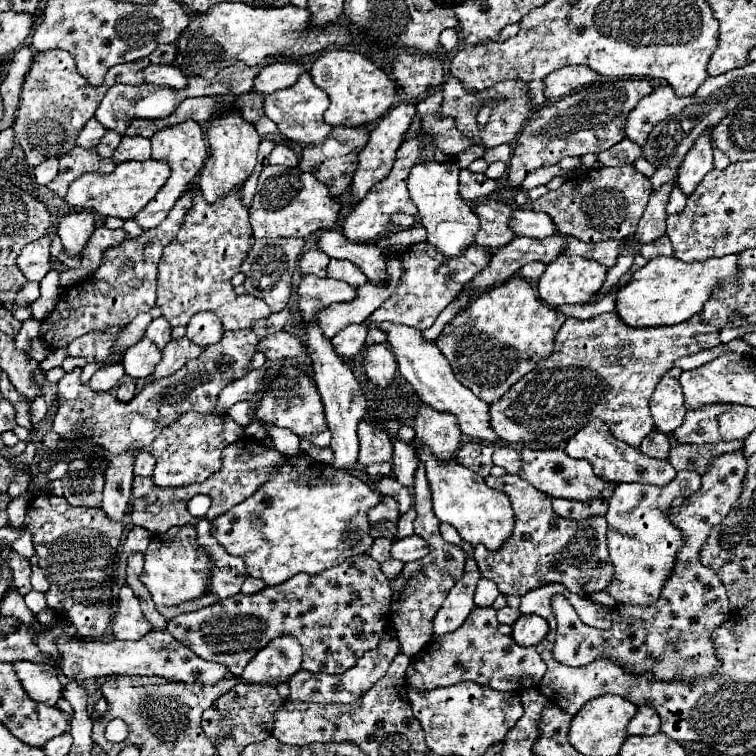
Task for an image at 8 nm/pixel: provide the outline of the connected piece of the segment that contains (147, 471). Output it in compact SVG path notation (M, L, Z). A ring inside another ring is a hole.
M143 449L135 455L133 467L135 467L135 475L151 475L155 467L155 457L151 457L151 453Z

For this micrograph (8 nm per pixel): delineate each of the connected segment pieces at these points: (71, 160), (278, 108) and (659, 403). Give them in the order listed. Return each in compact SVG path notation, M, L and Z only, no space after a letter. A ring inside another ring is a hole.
M75 147L71 153L67 153L59 159L59 175L47 187L53 193L57 193L59 197L65 197L73 179L77 179L77 177L81 177L83 173L89 173L89 171L111 173L115 167L117 167L115 161L99 157L97 149Z
M303 73L299 81L289 89L281 89L265 97L265 115L277 123L281 135L301 145L321 145L329 137L333 127L323 119L327 107L329 107L327 93L311 83L309 73Z
M677 367L669 369L657 383L649 401L655 427L663 433L671 433L673 429L677 429L687 411L683 403L681 385L679 385L679 375L681 375L681 369Z

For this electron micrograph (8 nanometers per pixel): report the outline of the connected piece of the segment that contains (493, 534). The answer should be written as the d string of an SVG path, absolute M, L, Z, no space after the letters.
M419 449L417 455L427 469L427 479L433 493L433 511L437 519L453 525L469 545L485 545L489 551L499 551L503 543L513 535L515 517L509 497L505 493L499 493L497 489L489 489L483 477L473 473L471 469L455 461L437 461L429 449Z

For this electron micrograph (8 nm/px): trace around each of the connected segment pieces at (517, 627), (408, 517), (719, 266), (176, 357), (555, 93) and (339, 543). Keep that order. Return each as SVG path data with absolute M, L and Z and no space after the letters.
M521 615L511 629L513 629L511 637L521 647L537 645L549 633L547 621L543 617L539 617L539 615Z
M411 507L407 513L401 515L399 519L399 527L397 527L397 537L409 537L413 533L413 519L415 519L415 507Z
M739 255L709 259L703 263L683 263L675 257L655 257L645 267L633 273L631 281L617 291L617 313L631 327L659 327L675 325L699 315L707 297L723 281L739 277Z
M187 337L177 339L177 341L169 341L167 347L163 349L163 359L161 359L161 363L155 367L151 379L171 377L171 375L177 373L189 359L199 357L201 351L203 351L203 347L191 343Z
M569 65L569 67L563 67L545 77L545 93L549 99L559 99L559 97L565 97L569 93L583 89L585 85L589 85L597 79L599 79L599 73L595 73L583 65L573 65L573 67Z
M299 451L295 457L283 457L279 469L271 471L271 479L247 497L247 501L241 501L223 517L211 521L211 533L229 555L239 555L245 559L245 567L251 577L263 579L267 585L279 585L297 573L317 575L351 555L367 553L373 541L369 537L367 509L375 507L379 501L383 501L383 495L359 477L313 461L309 453Z

